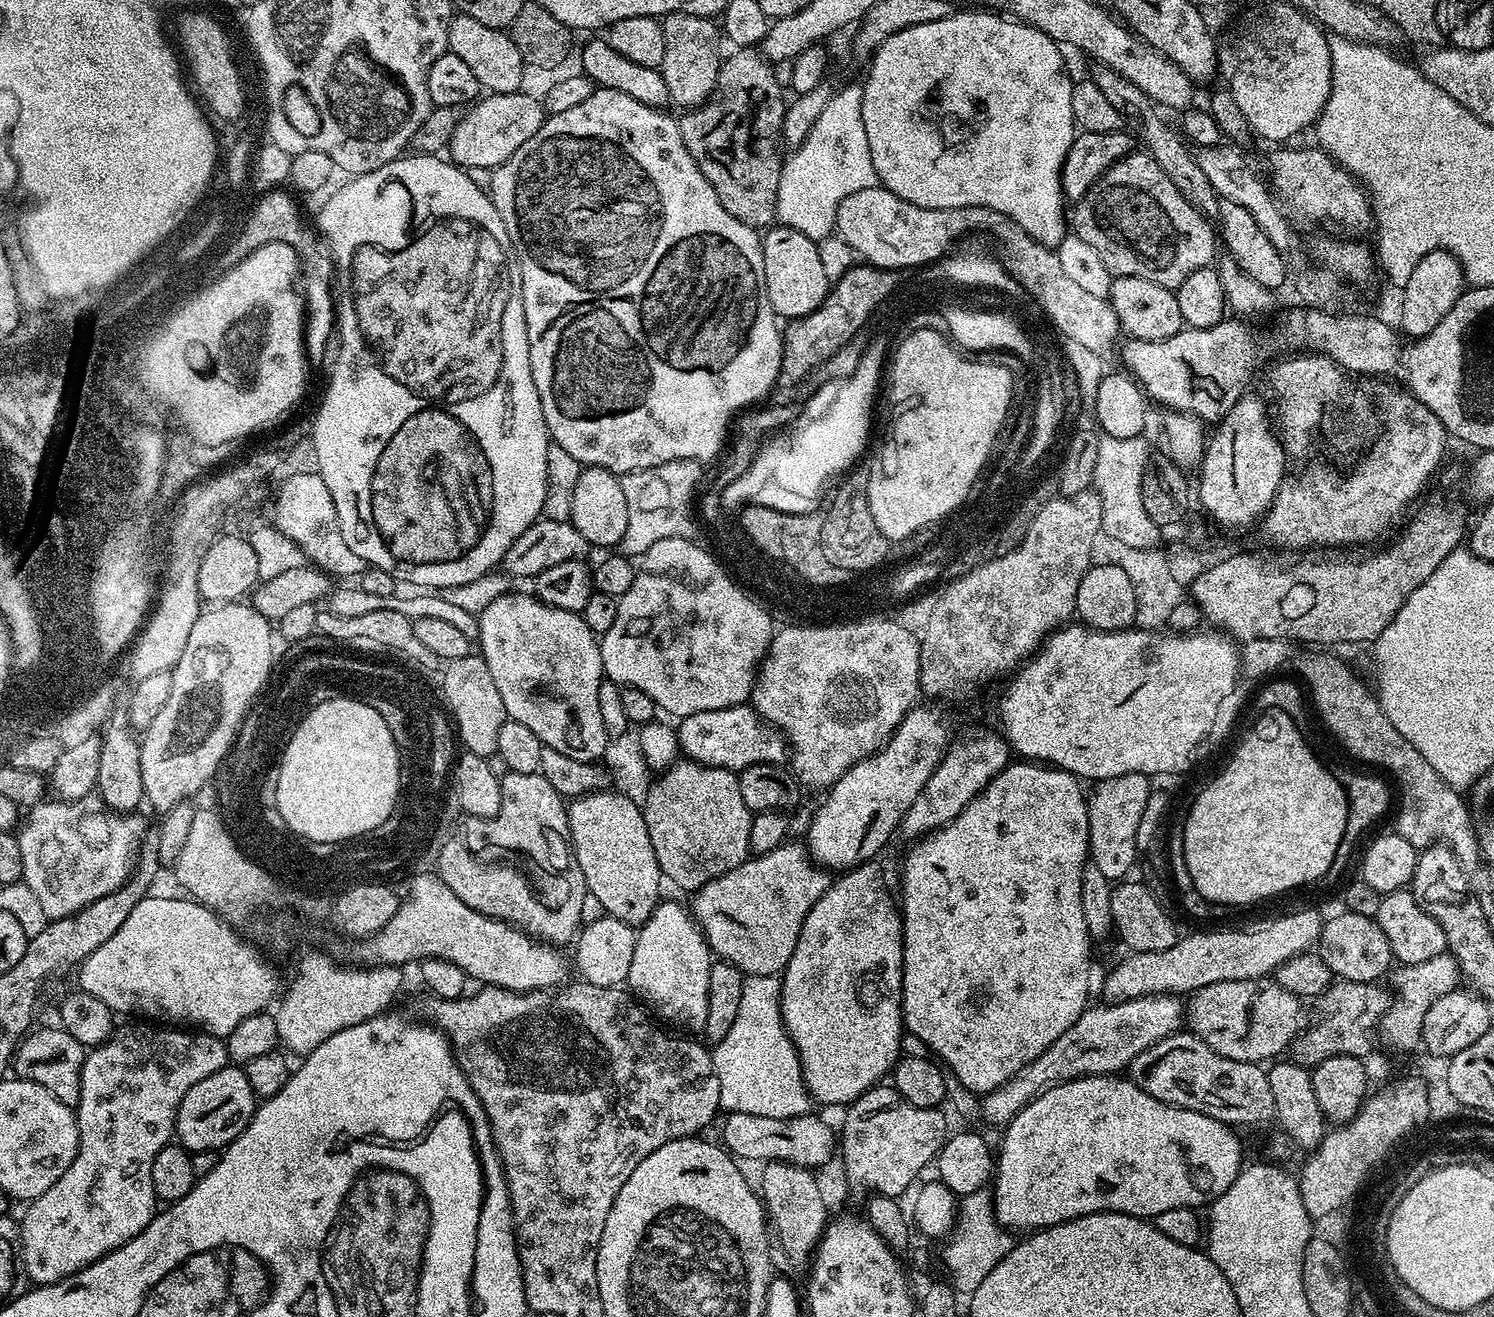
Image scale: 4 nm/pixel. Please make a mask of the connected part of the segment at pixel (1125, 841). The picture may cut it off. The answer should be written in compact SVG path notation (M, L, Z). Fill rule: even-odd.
M1140 772L1118 774L1112 778L1095 781L1093 792L1088 796L1088 855L1090 863L1098 866L1102 874L1113 882L1120 882L1136 864L1138 851L1136 837L1142 822L1142 810L1154 791L1149 777Z

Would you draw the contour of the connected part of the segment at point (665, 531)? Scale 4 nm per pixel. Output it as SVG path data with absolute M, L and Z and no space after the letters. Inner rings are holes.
M675 460L668 467L656 469L653 472L640 473L635 476L633 472L625 472L622 476L624 493L626 494L626 534L620 540L619 547L623 555L629 558L640 558L654 542L662 542L662 538L692 538L695 537L696 520L692 517L694 502L697 499L696 487L700 484L704 472L701 461L698 460Z

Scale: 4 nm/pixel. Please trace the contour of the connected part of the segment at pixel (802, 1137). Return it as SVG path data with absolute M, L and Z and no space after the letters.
M729 1112L724 1120L724 1140L722 1144L733 1157L744 1160L771 1162L782 1160L786 1164L796 1164L799 1168L817 1170L837 1151L838 1136L820 1116L805 1114L793 1120L782 1118L762 1118L754 1114Z

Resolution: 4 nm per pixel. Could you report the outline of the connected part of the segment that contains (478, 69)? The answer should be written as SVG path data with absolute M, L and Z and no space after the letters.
M463 14L453 15L448 27L448 51L458 54L458 58L466 62L466 67L473 72L474 78L478 78L480 87L485 93L501 96L519 92L525 87L524 59L505 29L485 26L475 18Z

